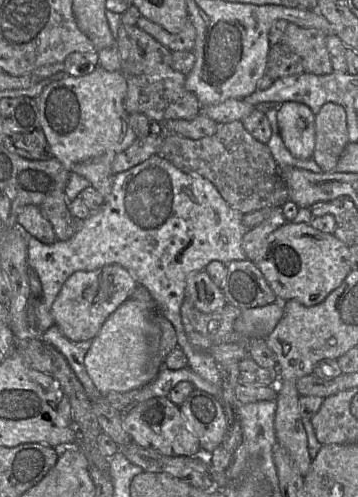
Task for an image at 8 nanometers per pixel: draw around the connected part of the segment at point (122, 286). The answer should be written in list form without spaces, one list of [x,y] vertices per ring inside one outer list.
[[[118,264],[93,271],[77,271],[65,281],[51,306],[55,325],[71,341],[93,340],[108,317],[130,299],[138,284],[129,271]]]

